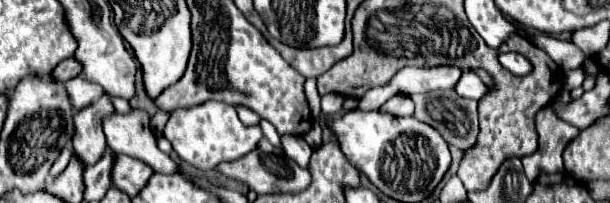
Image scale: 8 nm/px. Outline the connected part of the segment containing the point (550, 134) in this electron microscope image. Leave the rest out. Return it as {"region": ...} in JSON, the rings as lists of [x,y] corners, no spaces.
{"region":[[[544,106],[536,114],[534,122],[540,136],[540,146],[532,156],[524,158],[524,172],[530,182],[534,182],[536,176],[540,176],[540,172],[552,174],[552,172],[564,170],[562,152],[566,144],[578,136],[578,130],[572,128],[568,122],[560,120],[554,114],[552,106]]]}

